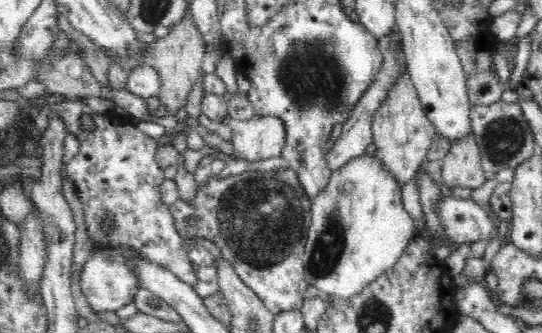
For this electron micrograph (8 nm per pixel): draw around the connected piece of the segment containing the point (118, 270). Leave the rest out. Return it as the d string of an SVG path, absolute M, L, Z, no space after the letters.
M95 250L86 261L80 274L80 288L90 308L95 313L116 311L130 302L134 302L136 293L142 288L133 266L135 260L142 257L138 252L129 250Z

